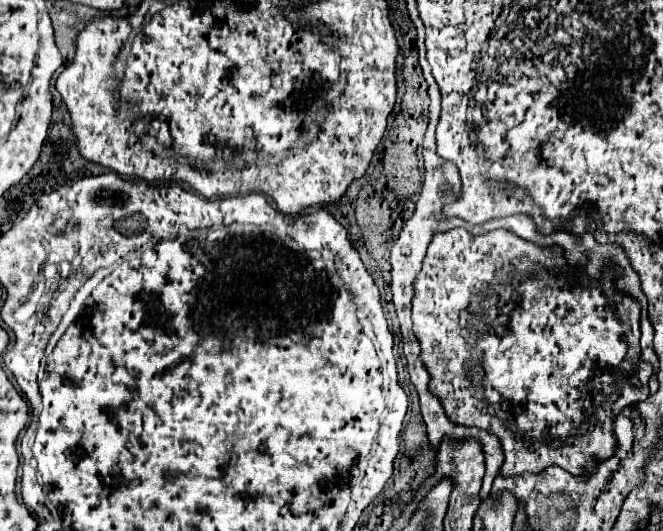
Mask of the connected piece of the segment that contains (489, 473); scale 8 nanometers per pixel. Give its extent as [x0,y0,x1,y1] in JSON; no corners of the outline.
[481,434,501,502]

